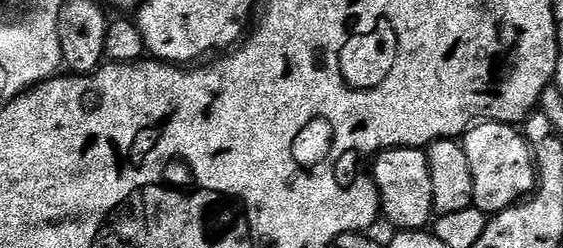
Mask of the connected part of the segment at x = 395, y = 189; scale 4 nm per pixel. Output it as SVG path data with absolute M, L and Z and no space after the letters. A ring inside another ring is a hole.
M389 148L374 157L373 179L379 191L382 215L399 230L423 230L435 216L433 178L429 178L427 153L422 148Z

